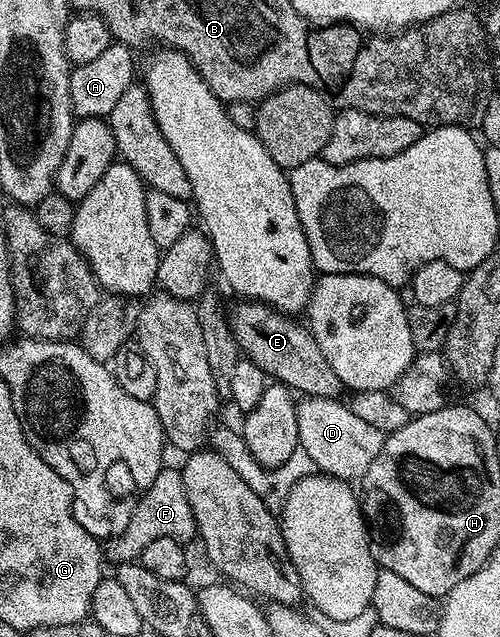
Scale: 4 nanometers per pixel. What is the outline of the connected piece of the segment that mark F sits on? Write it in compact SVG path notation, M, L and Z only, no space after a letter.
M163 466L162 472L152 481L148 490L140 496L136 509L132 513L130 523L122 535L116 535L104 547L104 555L111 564L133 563L141 560L145 547L159 537L172 537L189 541L195 538L196 528L192 517L192 507L188 505L188 497L184 493L182 472L177 466Z

